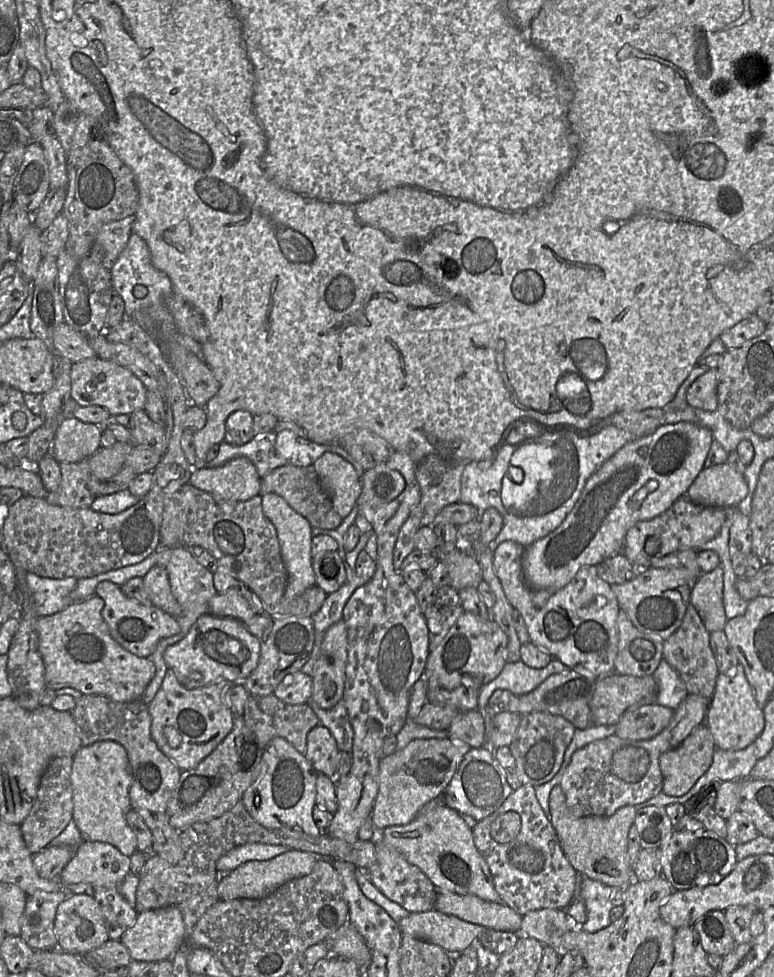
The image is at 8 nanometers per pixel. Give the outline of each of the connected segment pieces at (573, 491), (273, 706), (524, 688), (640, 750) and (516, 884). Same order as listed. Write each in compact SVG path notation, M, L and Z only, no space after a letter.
M600 423L595 429L588 431L544 429L539 437L527 439L518 446L503 442L492 460L472 461L465 465L459 502L473 505L480 515L489 508L495 508L500 513L503 527L492 544L492 551L504 541L514 541L528 547L549 535L564 521L578 501L590 476L634 439L638 438L612 424Z
M273 693L266 696L251 696L241 716L263 746L270 742L272 738L278 736L285 738L301 754L304 754L306 751L307 734L312 728L320 724L309 703L299 705L287 704Z
M552 658L544 668L532 668L522 660L507 662L494 680L479 689L478 709L485 708L491 695L498 689L509 690L515 695L524 695L537 688L549 676L566 670L570 668L557 658Z
M688 694L674 710L669 725L653 738L629 740L612 734L576 750L559 784L565 794L566 804L571 813L576 817L611 816L623 806L640 804L662 792L663 775L659 762L661 755L678 747L697 726L705 723L709 704L710 699Z
M521 784L513 790L491 815L477 821L472 828L475 846L486 861L502 903L520 915L544 908L565 909L574 898L576 874L559 842L555 828L539 804L535 787Z

